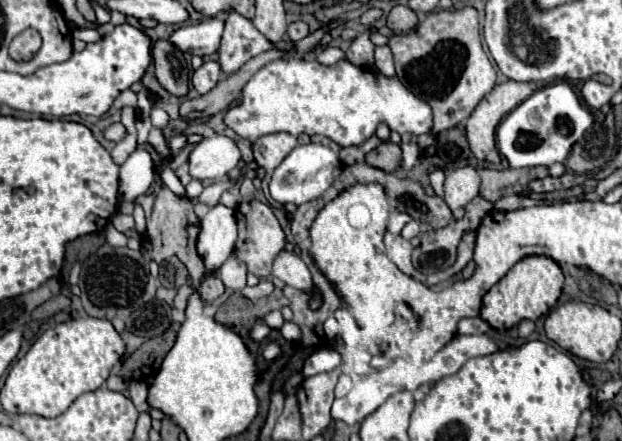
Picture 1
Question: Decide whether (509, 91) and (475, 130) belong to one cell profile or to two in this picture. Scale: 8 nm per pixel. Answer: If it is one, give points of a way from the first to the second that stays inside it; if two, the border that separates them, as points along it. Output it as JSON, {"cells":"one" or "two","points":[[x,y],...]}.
{"cells":"one","points":[[488,109]]}

